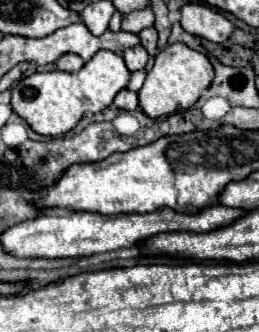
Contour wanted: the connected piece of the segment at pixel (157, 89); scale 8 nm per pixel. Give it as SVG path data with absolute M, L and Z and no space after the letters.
M173 43L165 51L155 55L155 63L145 77L143 87L137 91L139 109L151 119L159 119L165 115L173 115L175 111L189 109L195 105L195 101L201 97L201 93L209 87L211 81L213 81L213 67L207 55L193 51L183 43Z

